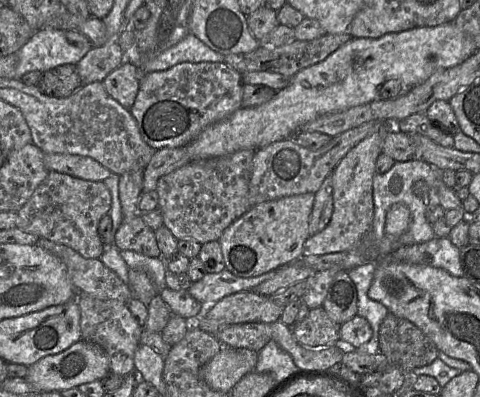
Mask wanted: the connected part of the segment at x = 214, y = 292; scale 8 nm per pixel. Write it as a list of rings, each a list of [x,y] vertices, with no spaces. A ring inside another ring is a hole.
[[[226,268],[219,273],[206,273],[205,276],[193,282],[188,293],[202,303],[202,314],[209,311],[222,298],[244,291],[251,291],[262,282],[274,277],[277,270],[271,270],[256,277],[238,277]]]

